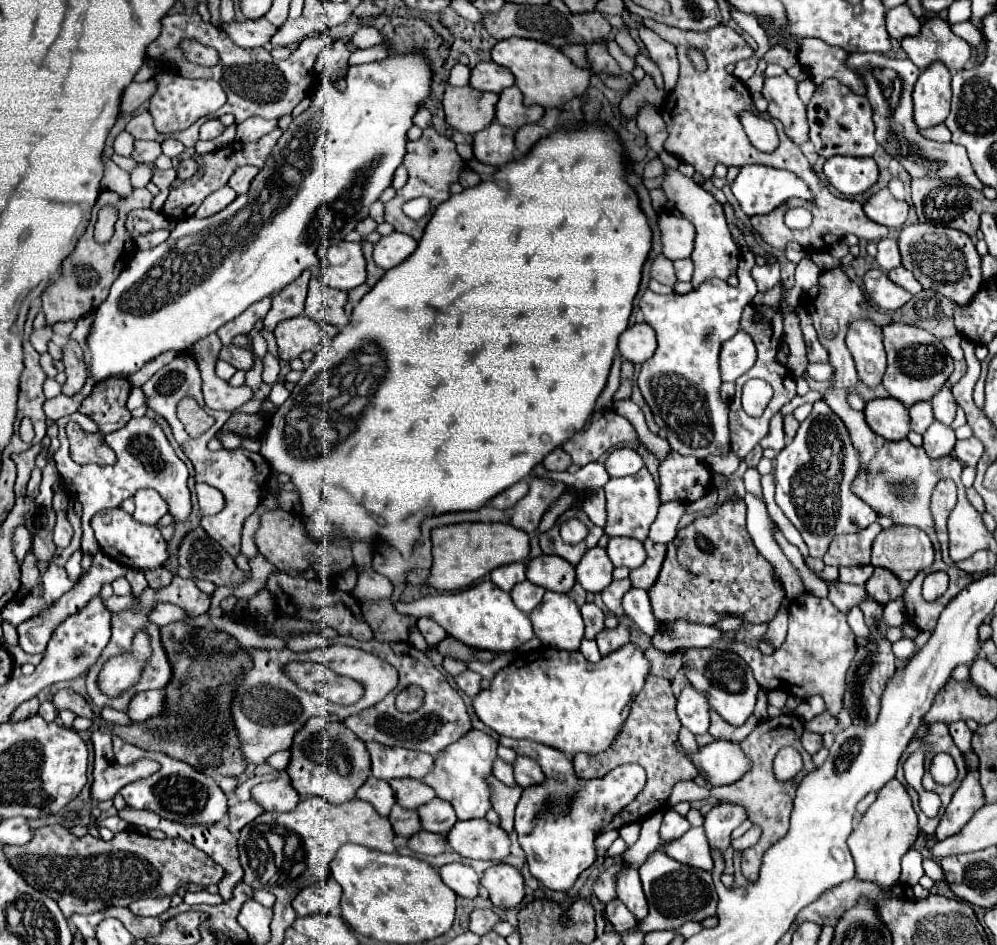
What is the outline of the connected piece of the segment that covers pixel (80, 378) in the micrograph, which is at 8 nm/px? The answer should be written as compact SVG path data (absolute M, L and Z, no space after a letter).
M67 341L63 347L63 365L65 365L65 373L67 373L67 381L63 385L63 393L65 395L77 395L87 379L87 365L83 359L83 345L75 343L75 341Z

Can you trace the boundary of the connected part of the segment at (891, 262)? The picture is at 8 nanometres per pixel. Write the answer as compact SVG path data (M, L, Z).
M881 239L877 243L877 263L883 271L891 271L895 267L901 265L901 255L899 255L899 247L897 247L897 239Z

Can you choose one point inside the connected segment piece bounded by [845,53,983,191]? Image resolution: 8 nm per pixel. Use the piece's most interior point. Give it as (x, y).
(889, 83)

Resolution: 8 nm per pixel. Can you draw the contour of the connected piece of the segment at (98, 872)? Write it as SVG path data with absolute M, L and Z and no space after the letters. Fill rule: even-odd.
M51 825L36 829L33 839L27 845L21 845L21 847L7 845L3 849L7 853L7 859L11 861L11 867L17 869L21 873L21 877L27 879L27 883L31 887L39 889L41 893L47 893L59 905L59 909L63 911L65 917L69 917L71 913L103 911L111 905L127 907L131 901L137 901L143 897L175 895L177 889L189 881L211 885L211 883L219 883L225 877L223 867L213 863L203 851L199 851L191 843L187 843L183 839L153 839L153 837L141 835L133 829L115 833L115 837L111 841L103 841L103 839L95 839L89 833L79 839L67 827ZM59 861L65 861L65 865L63 867L49 865L49 863L59 863ZM43 869L55 869L55 871L41 875Z

